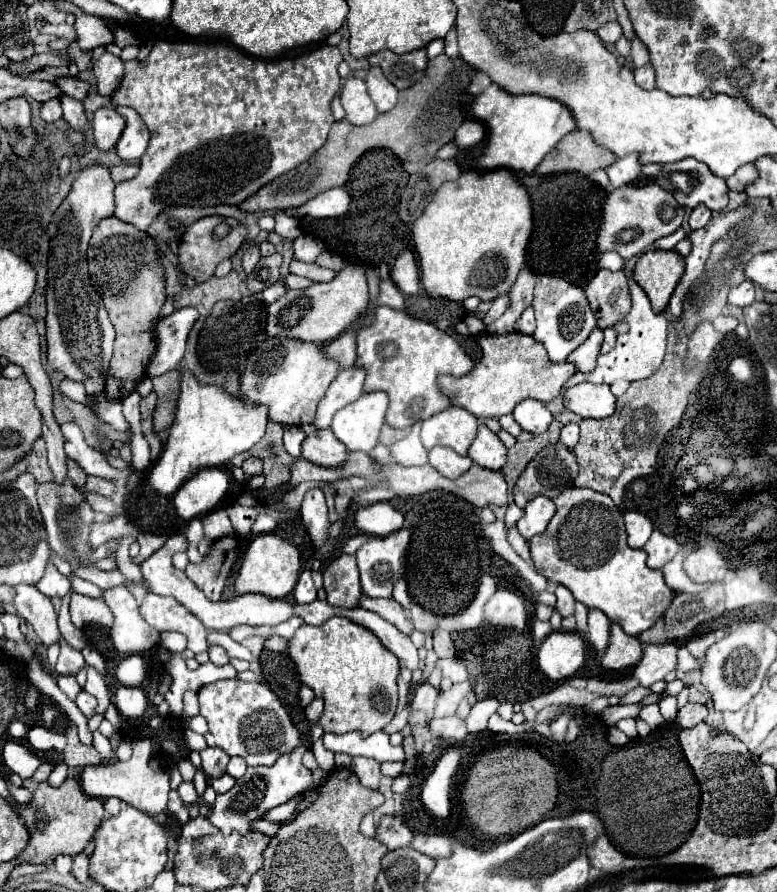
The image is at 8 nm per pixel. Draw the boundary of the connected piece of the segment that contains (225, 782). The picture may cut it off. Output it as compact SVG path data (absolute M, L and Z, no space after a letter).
M223 774L221 778L207 778L207 784L211 784L211 786L215 788L215 792L227 792L227 790L231 790L231 788L233 788L235 780L233 780L231 776Z

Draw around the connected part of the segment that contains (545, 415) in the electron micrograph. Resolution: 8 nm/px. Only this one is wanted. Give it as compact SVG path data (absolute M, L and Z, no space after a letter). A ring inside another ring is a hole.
M531 398L521 400L521 402L515 406L513 418L517 420L517 424L519 424L523 430L527 430L527 432L531 432L531 434L541 434L541 432L545 432L545 430L549 428L551 420L553 420L553 416L551 416L551 412L545 408L545 404L539 402L539 400L531 400Z

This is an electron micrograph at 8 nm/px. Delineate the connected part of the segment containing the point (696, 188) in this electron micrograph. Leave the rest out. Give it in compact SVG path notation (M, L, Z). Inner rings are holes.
M693 158L665 164L655 180L661 188L669 190L681 206L695 208L697 204L705 204L709 210L721 212L729 202L727 182L719 176L713 176L707 164L697 162ZM673 174L675 180L679 178L679 174L683 174L691 182L691 188L687 186L685 190L679 190L679 184L673 180Z

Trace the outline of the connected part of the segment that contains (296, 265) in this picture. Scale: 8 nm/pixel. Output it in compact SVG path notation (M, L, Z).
M291 260L291 272L297 274L297 276L303 276L303 278L309 278L313 282L319 282L319 280L331 280L335 276L333 270L327 270L327 268L319 268L315 264L305 264L305 262L295 262Z

